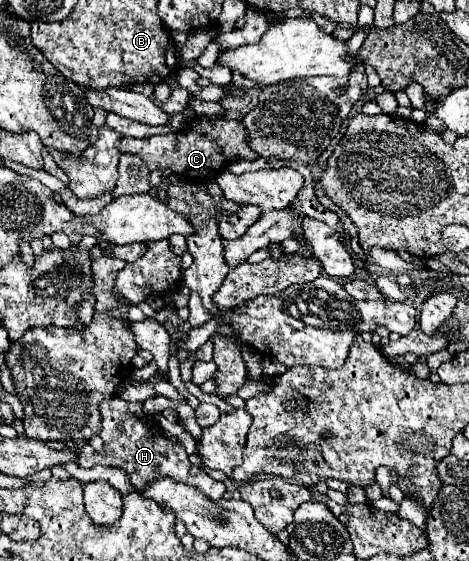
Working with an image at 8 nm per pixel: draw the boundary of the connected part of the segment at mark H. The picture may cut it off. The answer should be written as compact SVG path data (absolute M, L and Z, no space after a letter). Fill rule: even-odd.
M112 396L110 400L102 402L100 414L102 414L102 432L100 432L100 436L104 440L106 454L100 454L100 456L96 454L96 456L92 456L90 462L88 460L82 462L82 458L80 458L80 464L84 468L92 468L96 464L124 468L124 472L128 472L128 478L132 480L132 486L136 490L144 488L144 484L150 484L152 480L168 476L176 482L200 488L212 500L222 498L222 494L226 492L224 482L214 482L200 466L194 466L190 462L186 450L180 444L172 444L160 434L160 428L156 428L158 422L154 418L148 418L142 412L142 402L128 404L126 400L122 400L118 396ZM142 422L148 422L148 426L142 426Z

